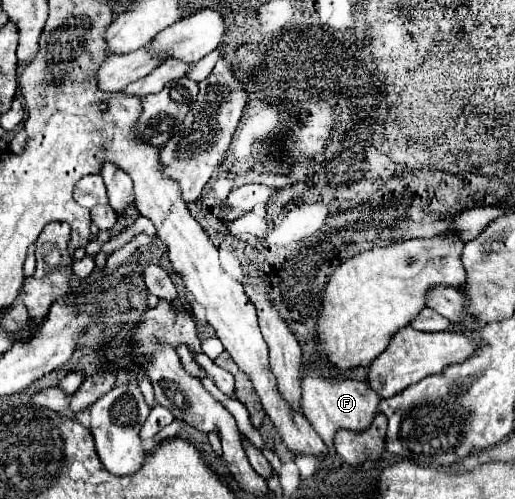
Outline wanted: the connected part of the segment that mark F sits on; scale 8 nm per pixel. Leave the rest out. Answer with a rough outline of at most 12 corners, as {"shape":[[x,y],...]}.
{"shape":[[304,371],[304,417],[328,445],[366,431],[380,395],[356,379]]}

